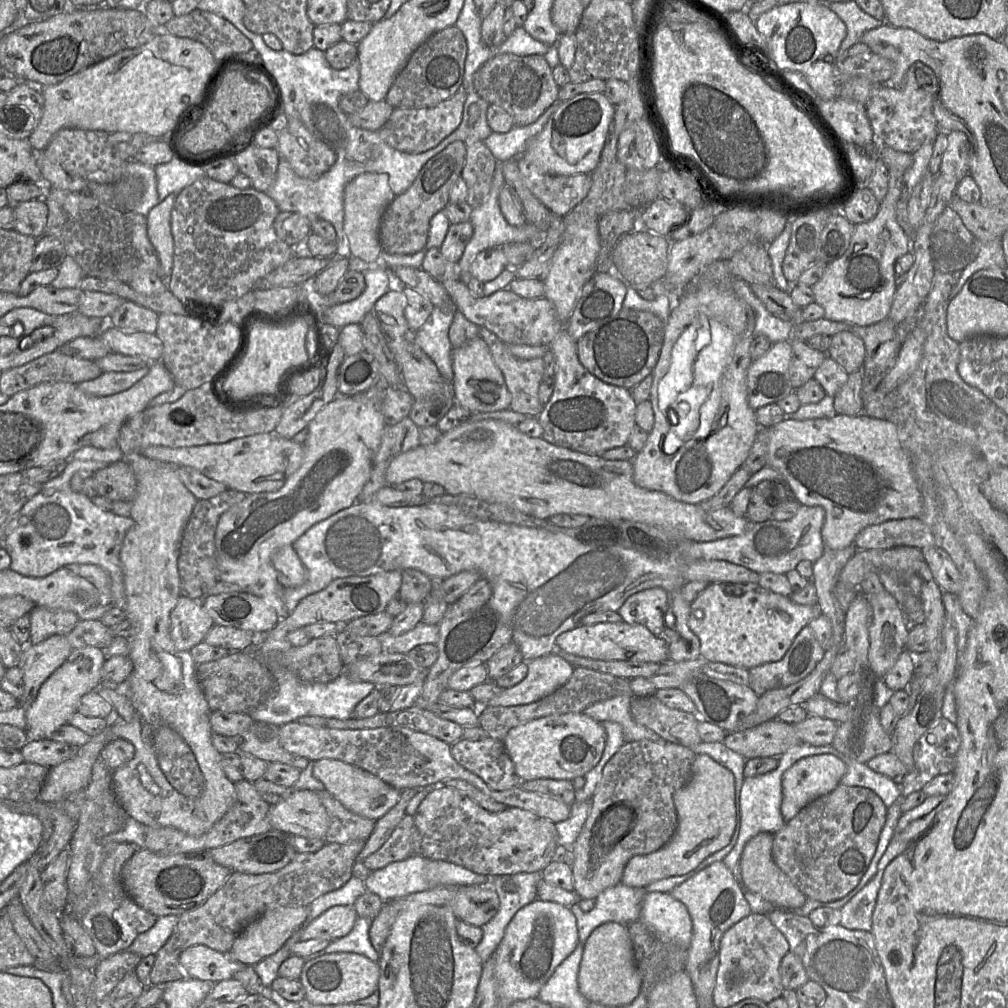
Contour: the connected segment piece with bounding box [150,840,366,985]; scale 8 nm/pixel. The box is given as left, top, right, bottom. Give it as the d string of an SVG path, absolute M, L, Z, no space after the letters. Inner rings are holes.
M364 840L344 844L327 843L317 852L297 852L288 865L276 872L263 874L232 872L225 883L202 905L178 917L178 923L171 936L155 954L155 962L150 972L151 984L164 984L185 978L179 958L188 947L205 945L216 951L228 953L242 929L266 910L278 906L309 906L316 898L342 887L353 876L353 865L365 844Z

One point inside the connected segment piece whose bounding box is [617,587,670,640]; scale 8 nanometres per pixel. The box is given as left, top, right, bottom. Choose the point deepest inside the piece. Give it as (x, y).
(646, 607)

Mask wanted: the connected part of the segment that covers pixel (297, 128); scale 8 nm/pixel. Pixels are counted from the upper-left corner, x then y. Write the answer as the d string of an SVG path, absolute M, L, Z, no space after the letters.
M286 116L287 126L279 132L276 150L302 178L316 179L336 162L336 154L317 139L299 118Z

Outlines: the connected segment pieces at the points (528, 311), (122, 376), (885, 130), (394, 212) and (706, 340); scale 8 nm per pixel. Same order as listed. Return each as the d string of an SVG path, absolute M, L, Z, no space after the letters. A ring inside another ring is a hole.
M461 279L445 280L442 284L456 310L478 327L493 333L506 345L549 346L563 326L554 305L544 296L526 299L509 289L502 289L489 296L475 298Z
M150 364L135 371L105 372L98 377L81 382L78 387L86 394L92 396L110 396L132 387L150 370Z
M921 62L913 63L909 67L904 85L901 88L891 88L886 84L877 85L865 104L867 116L875 137L893 150L907 153L915 152L925 143L933 144L935 138L940 133L933 115L933 106L937 100L938 91L939 83L935 73L930 67Z
M454 141L429 159L422 167L412 185L402 194L395 196L386 207L380 219L379 240L382 249L392 255L412 255L426 248L430 221L449 203L449 194L455 181L460 177L465 164L466 147L463 141Z
M719 260L706 267L689 287L678 295L675 295L674 307L671 309L666 322L659 359L651 374L653 376L653 383L649 401L652 404L654 412L654 426L649 432L645 446L632 460L633 479L636 485L644 489L663 492L675 500L690 504L702 504L721 490L731 476L745 462L760 428L756 421L755 410L748 404L747 394L747 372L753 362L750 356L750 345L754 338L755 316L749 306L737 297L730 288L731 278L727 261Z

